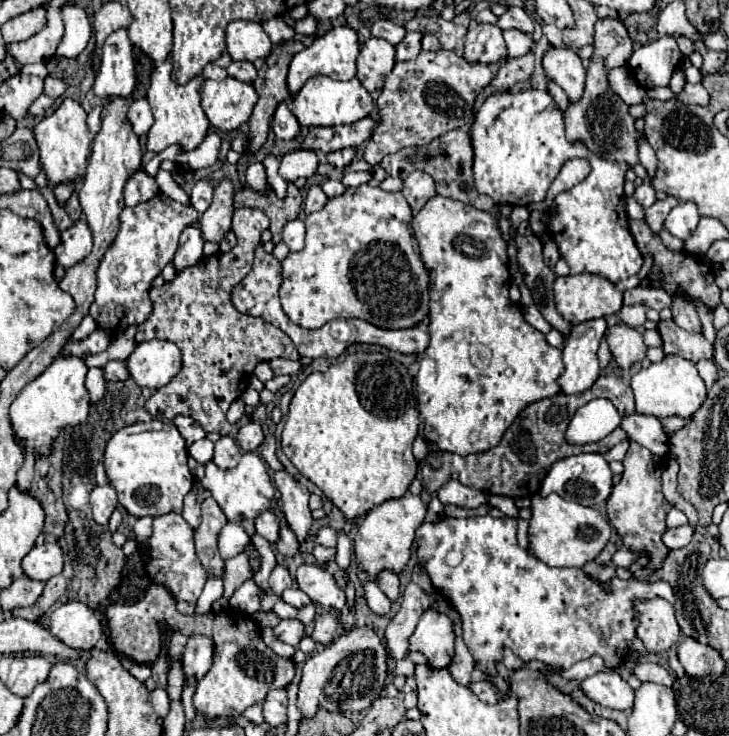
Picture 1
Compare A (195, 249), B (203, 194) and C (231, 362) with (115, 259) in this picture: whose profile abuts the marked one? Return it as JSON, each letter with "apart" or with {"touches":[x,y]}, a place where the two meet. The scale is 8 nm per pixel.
{"A":{"touches":[179,237]},"B":{"touches":[195,210]},"C":{"touches":[152,307]}}

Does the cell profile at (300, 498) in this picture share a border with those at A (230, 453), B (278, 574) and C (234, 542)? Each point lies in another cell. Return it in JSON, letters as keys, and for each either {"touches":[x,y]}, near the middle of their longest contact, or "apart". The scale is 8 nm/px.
{"A":"apart","B":"apart","C":"apart"}

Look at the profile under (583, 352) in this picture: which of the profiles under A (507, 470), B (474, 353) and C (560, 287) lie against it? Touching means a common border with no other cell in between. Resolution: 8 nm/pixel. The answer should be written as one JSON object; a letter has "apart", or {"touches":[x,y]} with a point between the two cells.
{"A":{"touches":[583,391]},"B":{"touches":[562,372]},"C":{"touches":[587,320]}}

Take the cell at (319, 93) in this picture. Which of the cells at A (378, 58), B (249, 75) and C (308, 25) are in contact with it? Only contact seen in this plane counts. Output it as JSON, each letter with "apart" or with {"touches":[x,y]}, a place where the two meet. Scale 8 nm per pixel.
{"A":{"touches":[363,86]},"B":"apart","C":"apart"}

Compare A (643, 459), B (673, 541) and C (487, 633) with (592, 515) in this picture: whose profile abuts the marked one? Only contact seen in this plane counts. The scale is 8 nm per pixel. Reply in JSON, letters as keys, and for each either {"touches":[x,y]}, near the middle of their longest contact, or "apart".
{"A":{"touches":[609,522]},"B":"apart","C":{"touches":[549,565]}}

